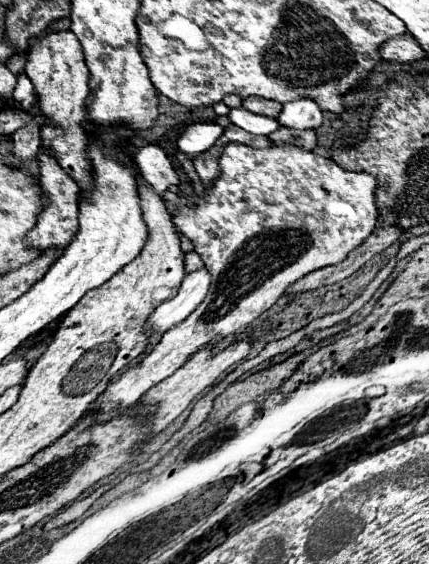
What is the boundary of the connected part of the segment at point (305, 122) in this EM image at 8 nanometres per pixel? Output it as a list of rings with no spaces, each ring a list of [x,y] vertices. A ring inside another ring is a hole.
[[[295,100],[283,106],[279,116],[275,118],[283,128],[293,128],[293,130],[317,130],[323,122],[323,112],[319,106],[309,100]]]

